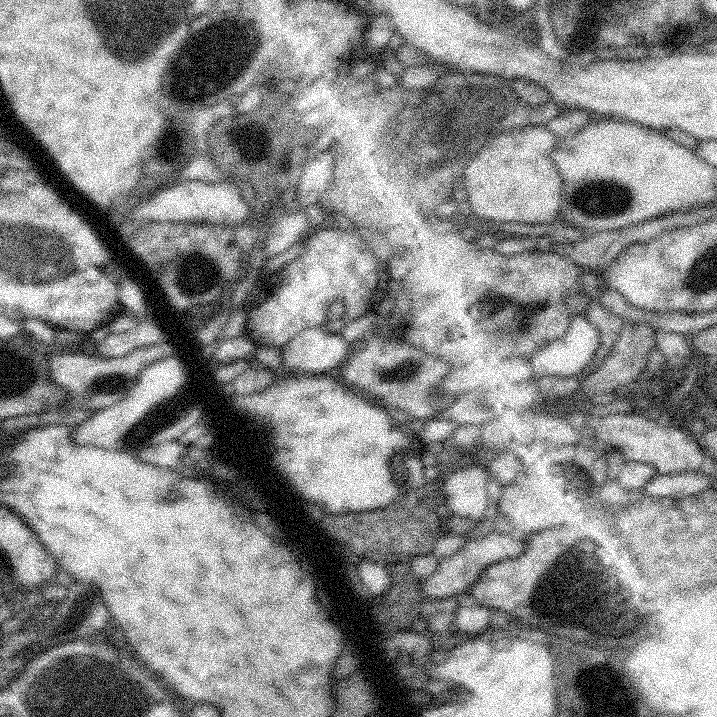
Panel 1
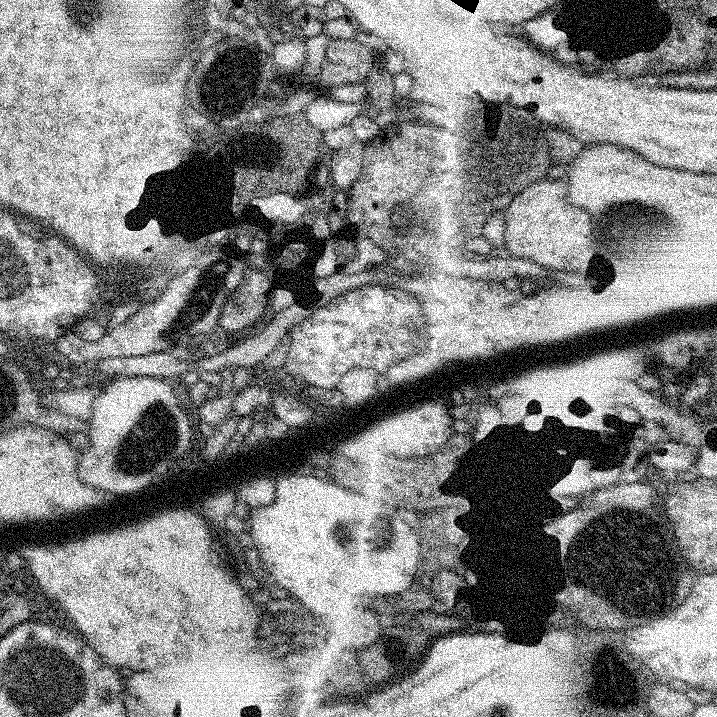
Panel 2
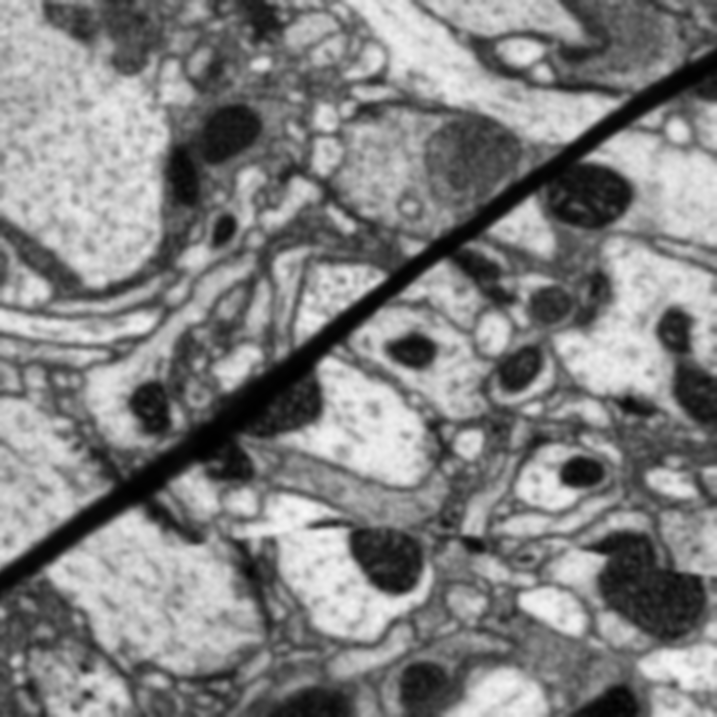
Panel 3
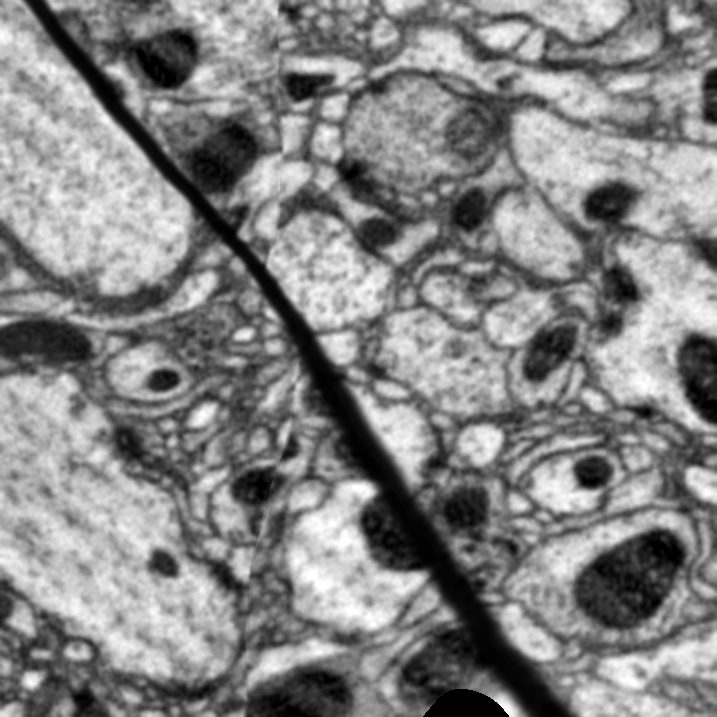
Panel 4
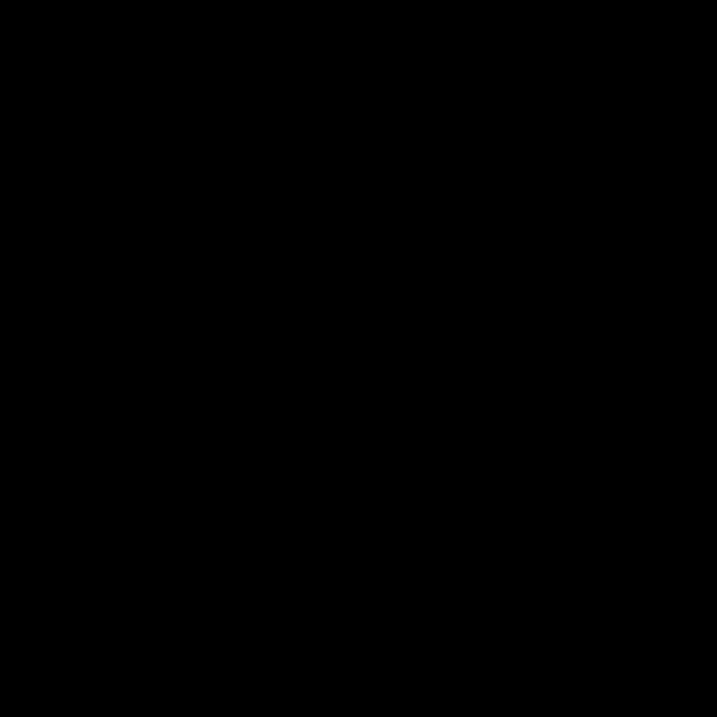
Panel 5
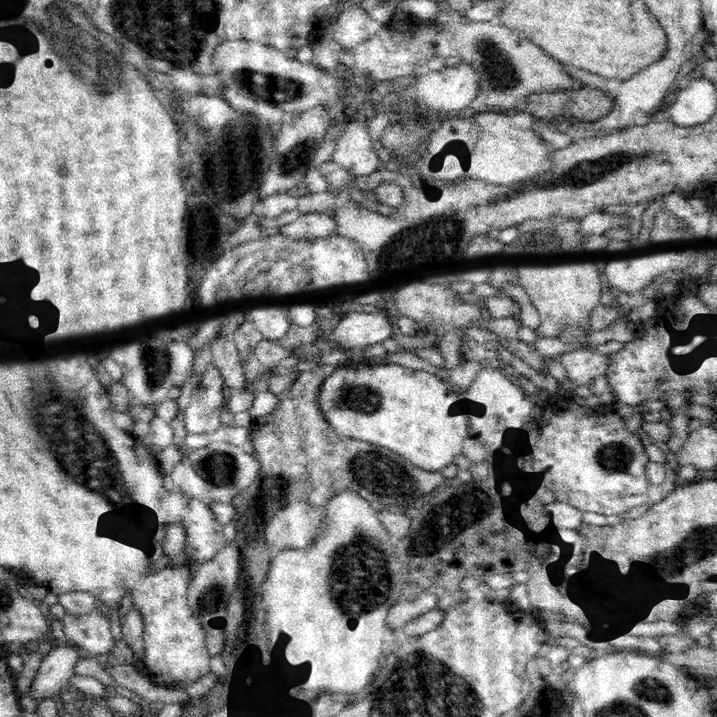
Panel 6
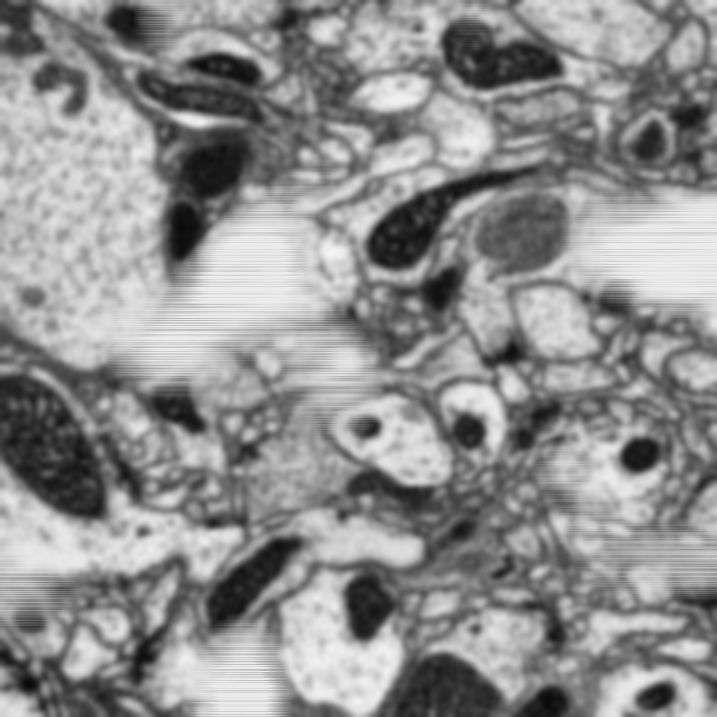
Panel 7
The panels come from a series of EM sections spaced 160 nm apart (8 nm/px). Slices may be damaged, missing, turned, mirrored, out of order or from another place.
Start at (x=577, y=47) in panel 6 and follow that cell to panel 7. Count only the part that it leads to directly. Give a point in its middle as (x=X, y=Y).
(x=598, y=21)

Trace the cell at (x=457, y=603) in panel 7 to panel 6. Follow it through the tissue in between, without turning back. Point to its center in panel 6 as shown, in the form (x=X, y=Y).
(x=407, y=610)

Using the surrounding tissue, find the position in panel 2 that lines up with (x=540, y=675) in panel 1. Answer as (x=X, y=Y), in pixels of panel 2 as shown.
(x=565, y=644)

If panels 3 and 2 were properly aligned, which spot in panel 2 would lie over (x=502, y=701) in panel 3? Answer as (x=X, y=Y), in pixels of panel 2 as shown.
(x=483, y=683)

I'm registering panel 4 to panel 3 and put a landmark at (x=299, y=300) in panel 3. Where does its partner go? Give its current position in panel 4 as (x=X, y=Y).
(x=289, y=272)

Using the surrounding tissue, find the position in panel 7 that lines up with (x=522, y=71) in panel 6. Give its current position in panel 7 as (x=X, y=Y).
(x=505, y=61)

